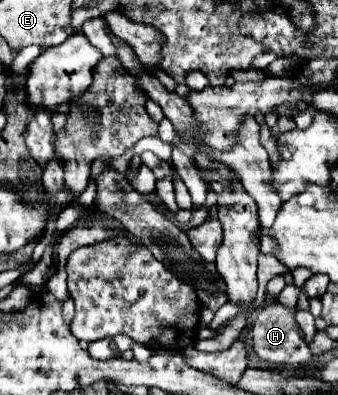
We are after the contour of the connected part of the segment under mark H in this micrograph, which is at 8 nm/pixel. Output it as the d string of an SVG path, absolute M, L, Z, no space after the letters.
M268 301L266 307L258 309L256 313L256 321L252 327L252 339L254 339L254 351L256 355L272 365L298 365L298 363L306 363L312 357L308 343L300 337L298 329L296 329L296 319L294 319L294 311L282 307L278 301Z

